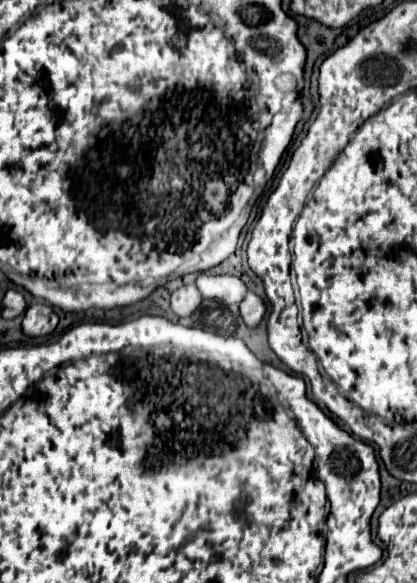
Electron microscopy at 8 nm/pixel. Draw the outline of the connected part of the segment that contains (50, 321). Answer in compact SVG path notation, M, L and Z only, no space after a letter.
M32 304L22 320L22 330L28 336L46 336L58 326L58 314L50 304Z

